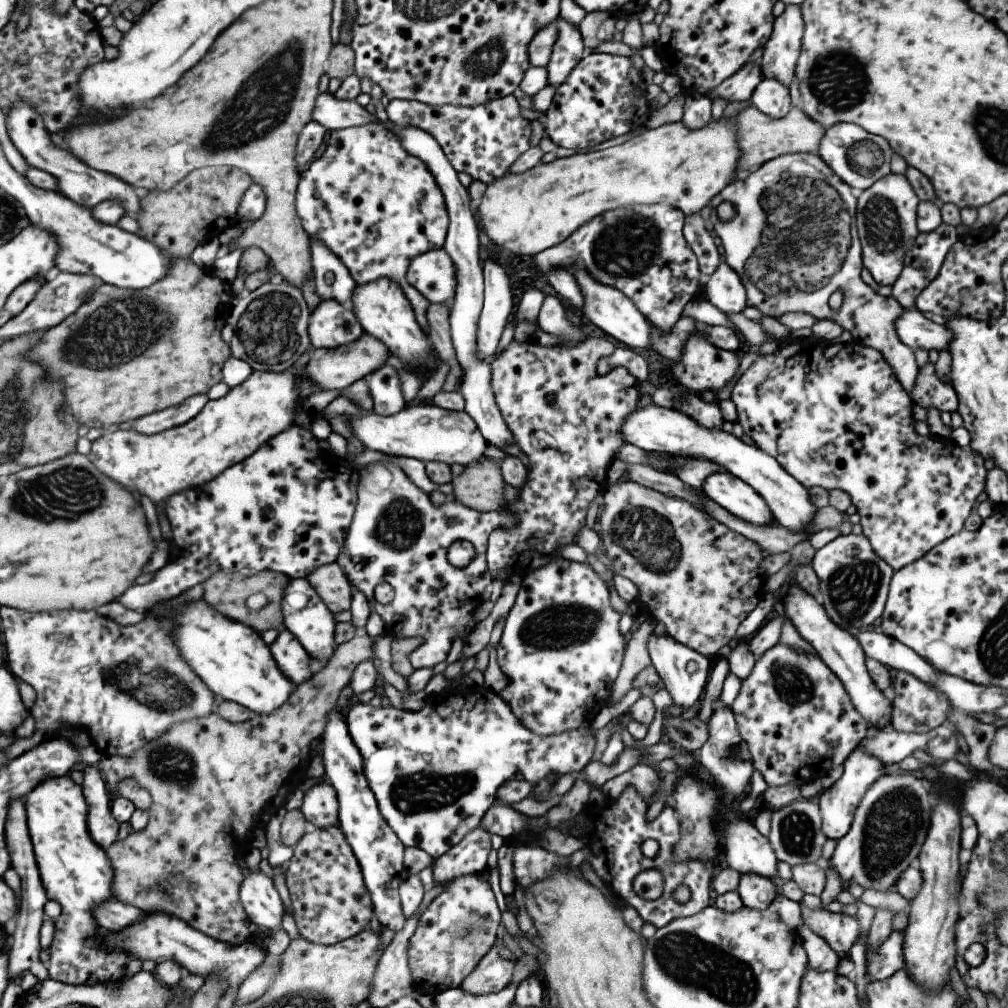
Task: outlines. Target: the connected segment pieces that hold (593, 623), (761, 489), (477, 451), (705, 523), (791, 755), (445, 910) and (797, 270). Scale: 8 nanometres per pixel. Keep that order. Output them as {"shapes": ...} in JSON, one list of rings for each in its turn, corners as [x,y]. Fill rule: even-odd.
{"shapes":[[[[560,557],[556,558],[556,560],[552,560],[548,566],[541,566],[536,570],[530,571],[523,577],[523,582],[521,583],[516,600],[510,612],[505,616],[504,630],[500,642],[497,645],[497,661],[504,676],[508,679],[508,684],[499,695],[504,702],[510,705],[514,716],[516,716],[528,730],[531,730],[538,736],[547,737],[548,735],[563,733],[564,731],[580,729],[582,726],[590,726],[592,720],[594,720],[598,712],[600,712],[600,709],[609,704],[612,687],[615,680],[618,679],[625,644],[627,643],[627,636],[620,633],[620,626],[618,625],[620,617],[621,614],[612,607],[609,586],[604,583],[604,580],[592,569],[589,563],[586,564],[586,562],[584,562],[584,564],[582,564]]],[[[648,404],[629,412],[620,427],[621,437],[626,443],[641,448],[646,453],[657,452],[687,459],[700,459],[720,464],[725,471],[752,486],[764,498],[777,525],[792,532],[802,532],[810,526],[816,514],[816,506],[810,502],[810,494],[796,478],[792,478],[772,456],[762,449],[745,444],[742,439],[722,429],[702,428],[689,416],[676,409],[667,409],[657,404]]],[[[433,402],[406,406],[393,415],[377,415],[373,412],[349,417],[352,432],[367,449],[390,457],[410,457],[423,463],[438,461],[448,466],[460,464],[467,467],[480,462],[488,446],[478,425],[465,410],[446,410]]],[[[630,480],[617,482],[613,485],[608,485],[604,495],[604,508],[597,519],[597,530],[600,540],[604,543],[606,556],[612,560],[616,574],[631,580],[638,589],[638,597],[633,601],[639,606],[639,610],[647,615],[653,623],[662,622],[666,627],[666,634],[670,635],[674,640],[689,646],[692,650],[703,654],[705,657],[719,657],[723,652],[727,651],[734,643],[736,630],[738,626],[746,620],[748,615],[757,607],[763,596],[767,593],[764,588],[764,580],[768,577],[765,572],[762,573],[760,563],[765,558],[762,553],[762,548],[745,538],[742,534],[737,534],[727,528],[724,524],[717,522],[707,512],[700,508],[696,508],[694,504],[690,504],[684,498],[676,498],[676,496],[666,496],[657,490],[648,488],[632,482]]],[[[776,644],[772,646],[770,650],[764,652],[760,660],[755,662],[752,674],[750,674],[744,682],[741,682],[739,694],[736,700],[734,700],[731,710],[734,714],[741,738],[748,744],[748,749],[750,750],[750,754],[752,754],[754,769],[762,774],[762,778],[764,778],[764,781],[768,784],[768,788],[780,787],[786,784],[802,787],[806,782],[812,782],[812,780],[816,780],[817,778],[823,779],[832,768],[843,766],[843,763],[850,757],[850,754],[856,749],[856,746],[866,738],[866,734],[870,731],[866,720],[864,720],[864,718],[856,712],[856,708],[852,706],[852,700],[850,700],[848,692],[846,692],[844,686],[842,686],[842,682],[840,682],[838,676],[826,666],[823,660],[820,659],[817,654],[808,654],[808,652],[800,650],[800,648],[792,648],[792,646],[786,646],[786,644]]],[[[464,875],[445,884],[447,884],[446,890],[441,892],[441,894],[430,903],[427,909],[422,912],[421,917],[419,918],[417,929],[412,935],[410,941],[410,948],[408,949],[408,964],[411,970],[411,977],[413,978],[413,991],[415,993],[432,995],[433,997],[441,993],[443,990],[453,989],[461,986],[462,981],[476,968],[476,966],[478,966],[480,960],[486,956],[486,953],[495,944],[498,934],[497,930],[501,923],[500,908],[498,908],[496,897],[494,897],[494,892],[490,888],[490,883],[488,883],[486,875]]],[[[790,153],[765,162],[745,179],[736,179],[723,188],[710,202],[709,219],[714,226],[714,232],[721,240],[724,262],[740,275],[744,283],[748,309],[769,316],[808,313],[815,315],[818,320],[828,318],[838,323],[842,330],[848,330],[852,334],[853,341],[881,352],[900,384],[910,395],[916,386],[916,377],[920,369],[914,358],[914,351],[897,336],[896,319],[904,310],[892,295],[880,295],[860,277],[863,256],[861,240],[854,223],[857,195],[852,196],[852,192],[854,190],[840,180],[840,177],[817,154]],[[724,201],[732,202],[736,206],[736,216],[730,222],[722,222],[716,214],[716,206]],[[836,291],[843,292],[843,303],[838,312],[834,312],[829,305],[829,298]]]]}

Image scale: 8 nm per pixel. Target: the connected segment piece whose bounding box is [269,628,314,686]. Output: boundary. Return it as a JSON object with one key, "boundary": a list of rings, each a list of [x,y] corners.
{"boundary":[[[286,628],[280,630],[276,640],[269,647],[278,668],[294,686],[310,680],[314,673],[312,658],[290,631]]]}

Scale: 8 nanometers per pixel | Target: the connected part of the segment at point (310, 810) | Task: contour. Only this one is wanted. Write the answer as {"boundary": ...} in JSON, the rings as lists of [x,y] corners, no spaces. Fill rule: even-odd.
{"boundary":[[[325,780],[304,793],[300,808],[307,822],[318,829],[339,826],[339,802],[336,791]]]}

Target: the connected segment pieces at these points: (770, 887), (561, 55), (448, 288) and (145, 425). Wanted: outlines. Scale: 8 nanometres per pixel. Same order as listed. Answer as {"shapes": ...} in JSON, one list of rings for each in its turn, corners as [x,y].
{"shapes":[[[[758,874],[740,875],[737,892],[746,908],[756,908],[756,910],[771,907],[777,898],[774,882]]],[[[566,19],[556,20],[557,37],[550,60],[545,66],[548,82],[557,89],[568,78],[577,62],[586,55],[580,29]]],[[[443,248],[413,258],[405,277],[430,304],[444,305],[451,310],[456,294],[456,267]]],[[[206,395],[191,396],[181,405],[137,418],[131,422],[131,428],[149,437],[160,431],[186,424],[206,406],[208,401],[209,398]]]]}

